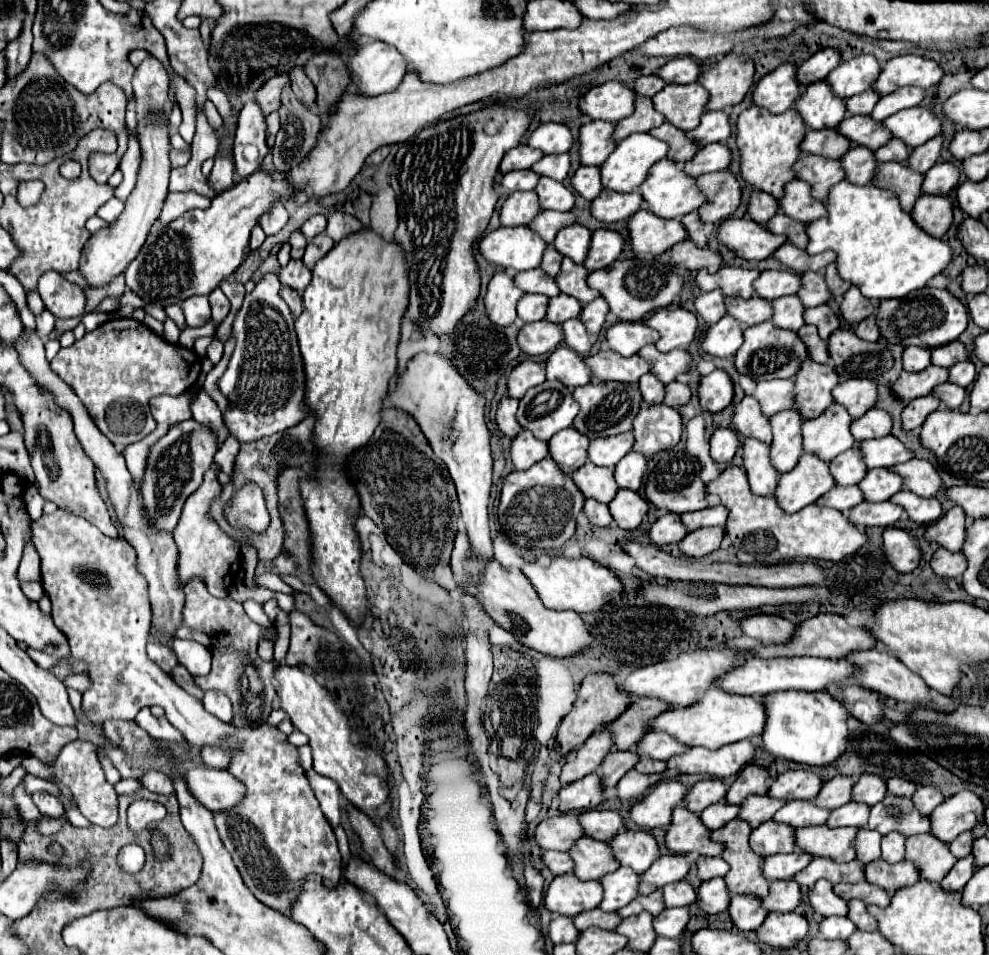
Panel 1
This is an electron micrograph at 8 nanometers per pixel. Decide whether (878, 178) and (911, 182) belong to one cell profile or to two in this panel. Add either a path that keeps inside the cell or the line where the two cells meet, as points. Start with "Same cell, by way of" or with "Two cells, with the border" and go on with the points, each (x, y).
Same cell, by way of (896, 182)

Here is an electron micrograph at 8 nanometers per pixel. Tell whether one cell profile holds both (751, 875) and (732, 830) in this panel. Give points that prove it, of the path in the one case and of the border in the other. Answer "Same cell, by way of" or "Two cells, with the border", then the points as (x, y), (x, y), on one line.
Same cell, by way of (743, 853)

